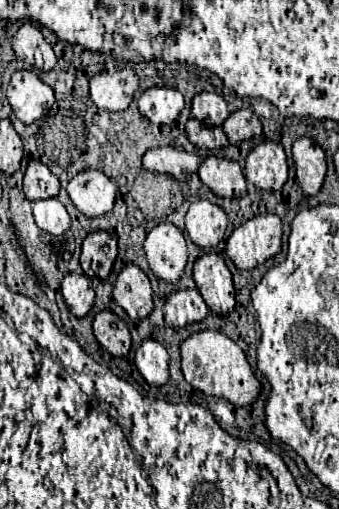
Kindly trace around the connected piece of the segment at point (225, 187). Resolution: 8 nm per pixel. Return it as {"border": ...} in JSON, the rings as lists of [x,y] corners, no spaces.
{"border":[[[207,156],[199,166],[199,178],[217,196],[233,198],[245,194],[245,176],[235,160]]]}

